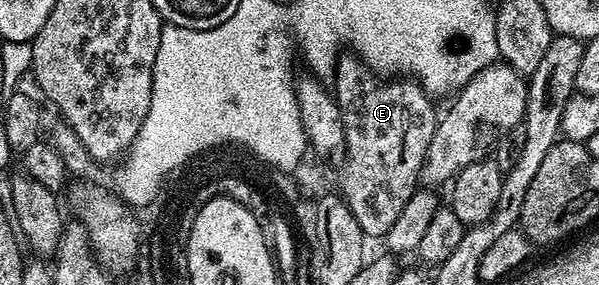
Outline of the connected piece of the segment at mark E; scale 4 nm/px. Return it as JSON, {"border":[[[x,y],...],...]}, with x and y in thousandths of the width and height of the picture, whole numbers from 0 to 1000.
{"border":[[[596,196],[578,200],[566,200],[564,228],[559,232],[554,263],[554,284],[558,284],[558,302],[554,288],[554,326],[564,351],[564,375],[574,421],[574,477],[581,509],[584,509],[584,568],[583,579],[578,579],[576,635],[568,656],[568,691],[588,744],[588,758],[594,758],[594,786],[601,786],[606,825],[613,839],[631,835],[631,842],[638,842],[643,839],[648,800],[654,800],[654,786],[661,786],[661,758],[668,758],[668,744],[674,744],[674,716],[681,716],[681,702],[689,688],[693,667],[699,663],[705,579],[711,558],[715,505],[721,505],[725,453],[731,446],[733,404],[725,400],[725,372],[718,361],[723,358],[720,333],[713,330],[696,288],[689,281],[634,281],[633,263],[619,246],[603,204]]]}

